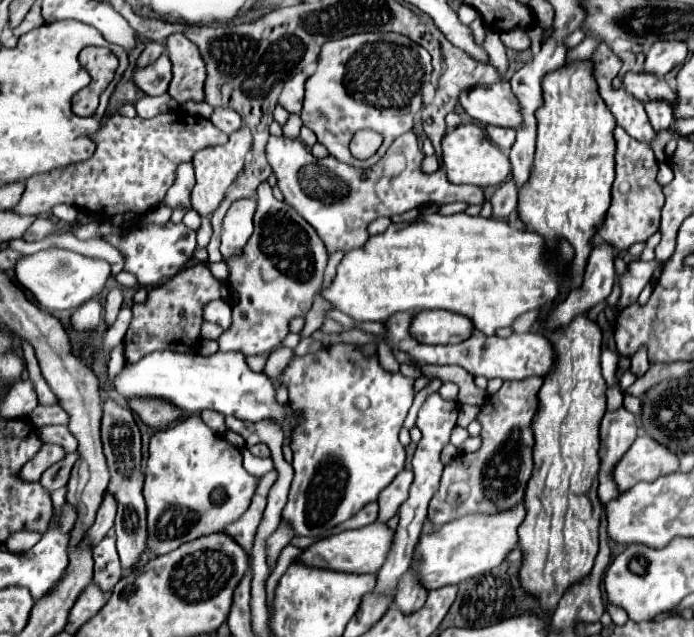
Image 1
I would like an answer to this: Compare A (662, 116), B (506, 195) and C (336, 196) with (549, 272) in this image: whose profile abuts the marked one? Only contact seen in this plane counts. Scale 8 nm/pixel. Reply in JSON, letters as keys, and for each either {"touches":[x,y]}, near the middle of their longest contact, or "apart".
{"A":"apart","B":{"touches":[499,218]},"C":{"touches":[358,246]}}

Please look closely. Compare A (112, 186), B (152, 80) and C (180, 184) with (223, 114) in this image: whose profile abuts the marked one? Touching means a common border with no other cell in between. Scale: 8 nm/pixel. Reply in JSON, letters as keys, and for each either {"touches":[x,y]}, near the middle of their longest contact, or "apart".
{"A":{"touches":[217,127]},"B":"apart","C":"apart"}

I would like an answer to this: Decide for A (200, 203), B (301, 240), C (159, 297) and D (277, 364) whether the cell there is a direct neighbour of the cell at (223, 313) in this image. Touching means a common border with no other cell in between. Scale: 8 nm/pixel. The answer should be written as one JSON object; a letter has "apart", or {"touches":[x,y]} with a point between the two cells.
{"A":"apart","B":{"touches":[231,317]},"C":{"touches":[206,303]},"D":"apart"}

